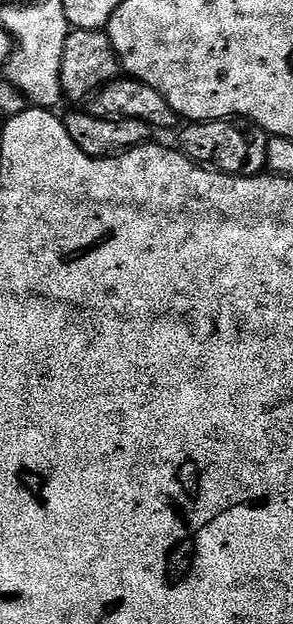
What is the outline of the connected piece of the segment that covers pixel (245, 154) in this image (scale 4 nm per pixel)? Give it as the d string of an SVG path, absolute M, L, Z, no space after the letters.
M240 117L208 119L202 123L189 121L184 126L180 128L182 131L179 149L193 162L200 163L201 166L215 171L222 171L225 175L260 175L266 170L267 145L271 137L262 127L255 125L251 120Z

